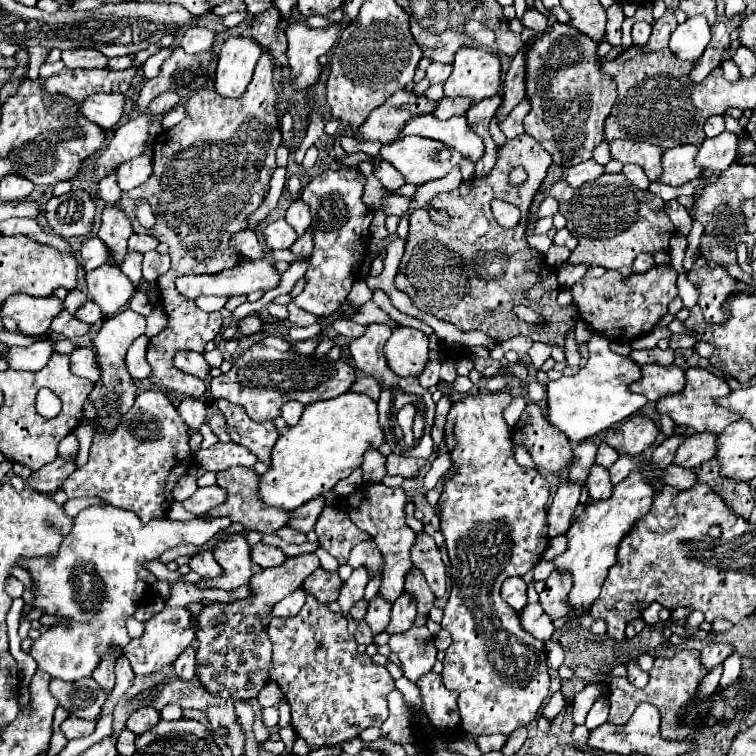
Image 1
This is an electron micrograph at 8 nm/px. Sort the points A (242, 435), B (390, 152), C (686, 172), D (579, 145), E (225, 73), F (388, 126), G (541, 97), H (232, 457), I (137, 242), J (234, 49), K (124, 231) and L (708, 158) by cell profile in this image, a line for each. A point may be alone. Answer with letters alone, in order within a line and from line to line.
A
B
C
D G
E J
F
H
I
K
L

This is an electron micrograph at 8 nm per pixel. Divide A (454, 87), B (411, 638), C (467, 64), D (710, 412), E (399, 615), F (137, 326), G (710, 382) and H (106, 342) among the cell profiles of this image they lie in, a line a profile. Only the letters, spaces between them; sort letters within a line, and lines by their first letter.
A C
B
D G
E
F H

